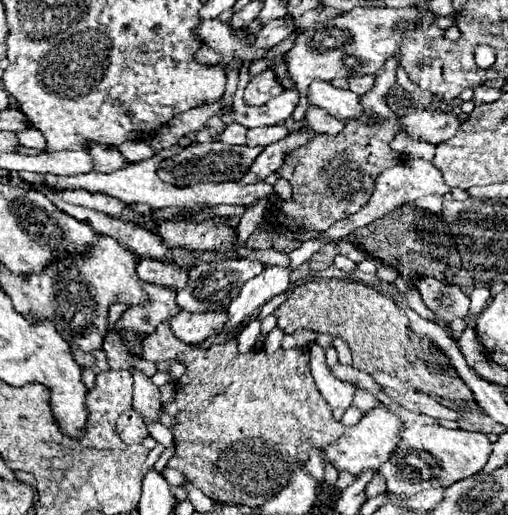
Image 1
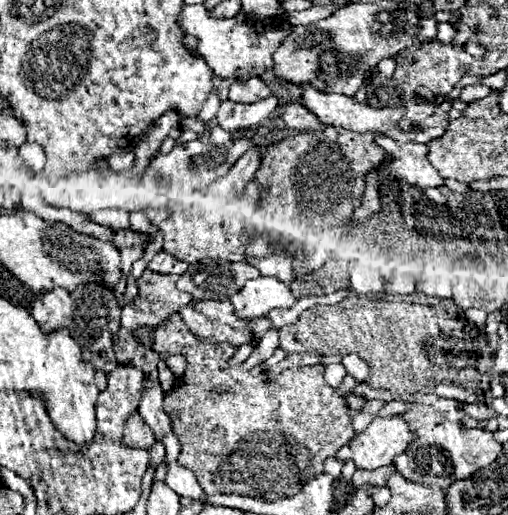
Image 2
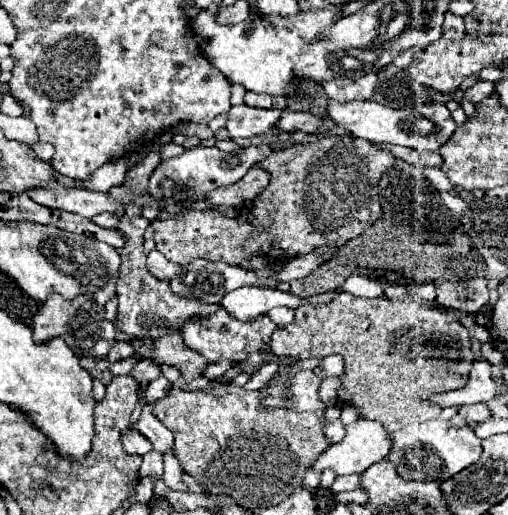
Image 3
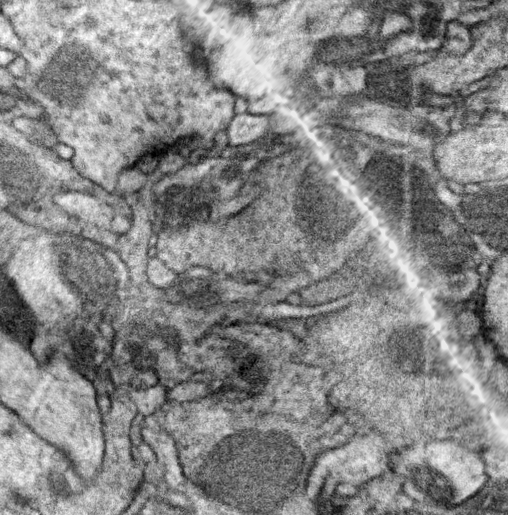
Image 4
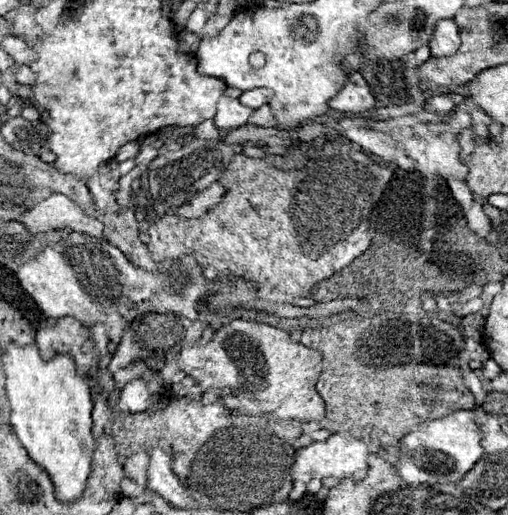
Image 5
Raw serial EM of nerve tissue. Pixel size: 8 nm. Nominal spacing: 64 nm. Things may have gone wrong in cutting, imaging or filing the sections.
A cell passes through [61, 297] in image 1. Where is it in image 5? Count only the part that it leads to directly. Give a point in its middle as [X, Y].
[89, 347]

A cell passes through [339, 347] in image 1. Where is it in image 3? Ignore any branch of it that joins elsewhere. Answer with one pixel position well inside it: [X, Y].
[233, 447]

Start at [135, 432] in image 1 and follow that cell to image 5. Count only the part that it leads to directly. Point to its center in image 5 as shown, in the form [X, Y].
[138, 466]

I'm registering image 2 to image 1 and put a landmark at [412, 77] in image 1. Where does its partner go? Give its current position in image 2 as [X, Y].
[401, 73]

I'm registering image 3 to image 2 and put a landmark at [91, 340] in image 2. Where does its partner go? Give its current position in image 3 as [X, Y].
[86, 343]

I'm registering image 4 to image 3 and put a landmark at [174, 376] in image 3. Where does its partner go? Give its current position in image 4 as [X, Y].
[171, 382]

